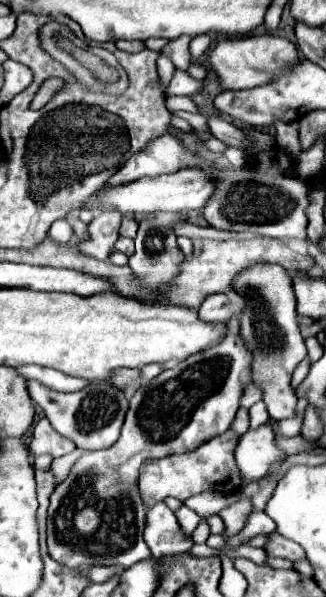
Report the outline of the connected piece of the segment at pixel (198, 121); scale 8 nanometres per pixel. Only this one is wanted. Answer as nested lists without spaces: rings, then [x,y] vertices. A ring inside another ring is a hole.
[[[184,111],[175,112],[174,115],[187,120],[194,130],[206,131],[208,129],[206,118],[203,115],[196,115]]]

